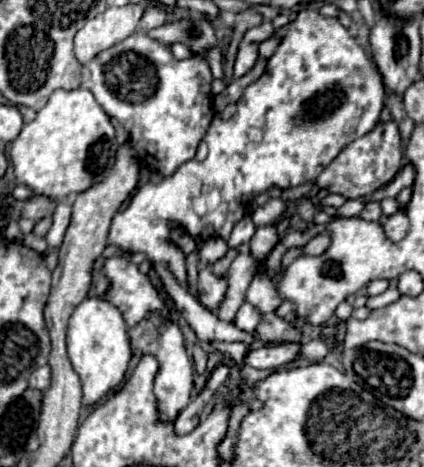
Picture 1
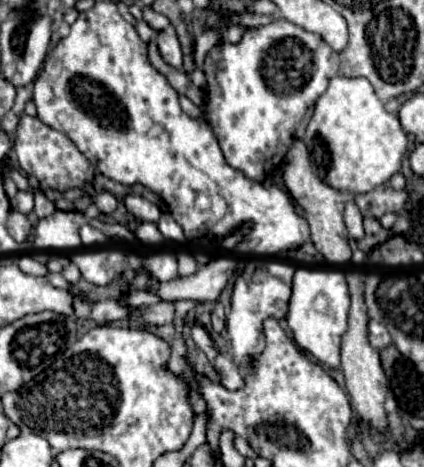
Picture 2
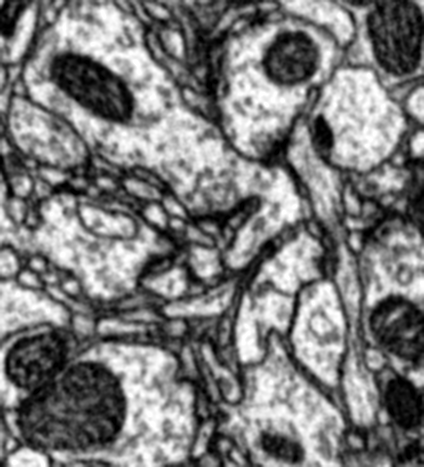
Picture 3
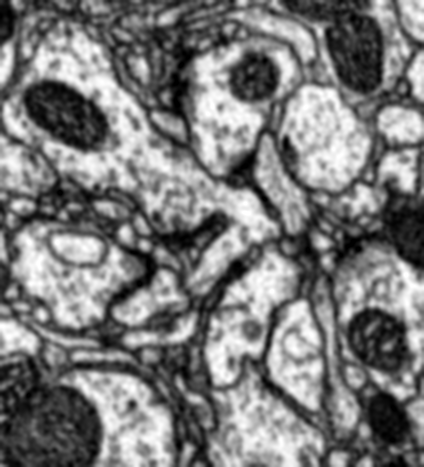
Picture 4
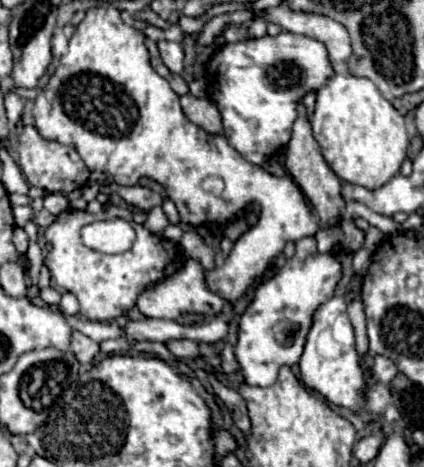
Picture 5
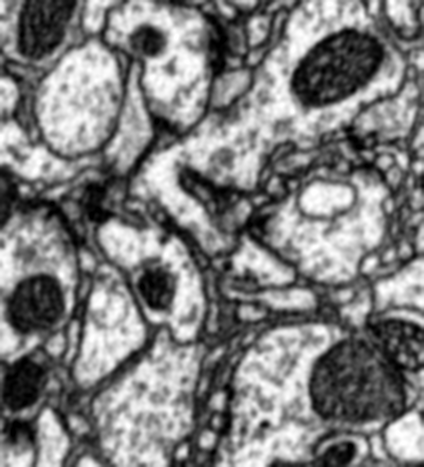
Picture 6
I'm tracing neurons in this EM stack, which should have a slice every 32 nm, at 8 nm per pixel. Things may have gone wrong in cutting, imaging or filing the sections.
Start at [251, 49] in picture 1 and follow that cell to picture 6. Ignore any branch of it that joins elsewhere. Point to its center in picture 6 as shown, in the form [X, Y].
[258, 27]

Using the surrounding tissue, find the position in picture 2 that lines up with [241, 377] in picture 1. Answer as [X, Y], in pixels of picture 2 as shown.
[176, 336]

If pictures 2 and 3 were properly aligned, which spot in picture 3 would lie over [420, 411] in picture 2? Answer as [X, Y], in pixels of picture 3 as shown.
[414, 425]

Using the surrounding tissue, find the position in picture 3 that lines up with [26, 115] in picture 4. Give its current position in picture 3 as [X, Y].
[48, 82]

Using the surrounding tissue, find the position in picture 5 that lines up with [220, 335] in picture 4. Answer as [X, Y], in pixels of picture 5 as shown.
[255, 339]

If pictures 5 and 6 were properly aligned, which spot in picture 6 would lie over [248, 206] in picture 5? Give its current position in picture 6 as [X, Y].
[191, 174]

